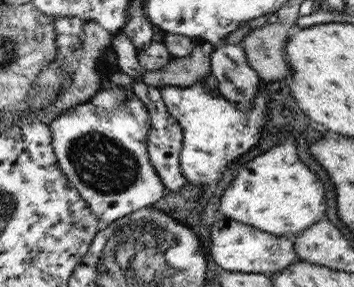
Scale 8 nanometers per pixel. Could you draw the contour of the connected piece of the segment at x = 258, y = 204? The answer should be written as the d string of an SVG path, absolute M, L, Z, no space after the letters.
M289 134L283 142L243 166L221 194L219 212L237 222L249 222L271 234L297 234L327 212L327 188L299 158Z

